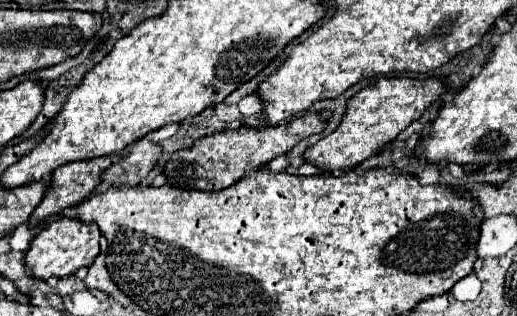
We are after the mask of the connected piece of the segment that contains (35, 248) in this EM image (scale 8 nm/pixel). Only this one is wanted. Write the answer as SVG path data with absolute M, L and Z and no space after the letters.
M55 218L33 238L25 254L25 266L35 278L41 278L41 280L47 280L51 276L55 278L71 276L79 268L93 264L93 260L99 254L99 238L101 238L101 232L95 222L87 224L73 218Z

